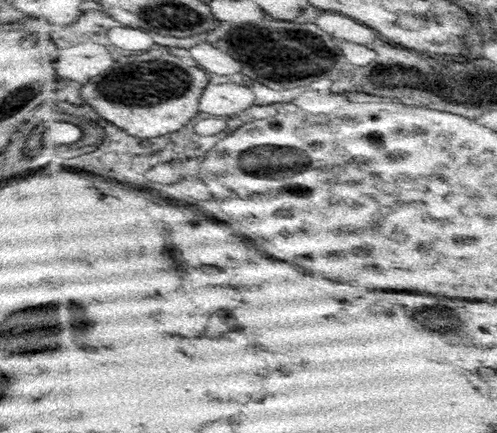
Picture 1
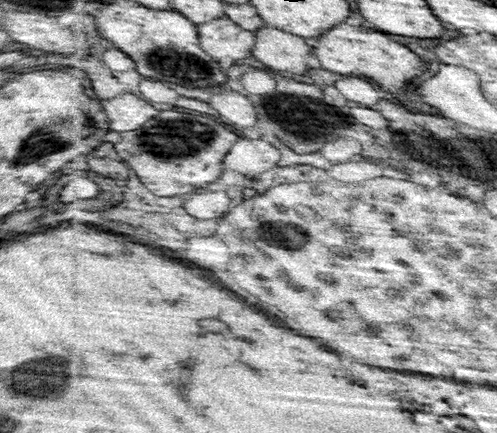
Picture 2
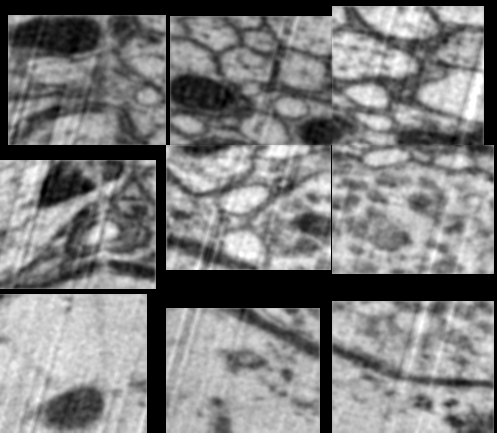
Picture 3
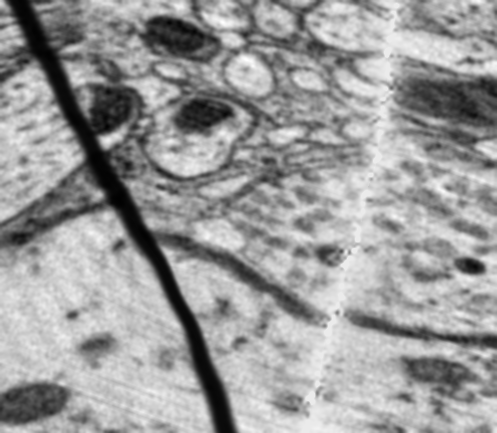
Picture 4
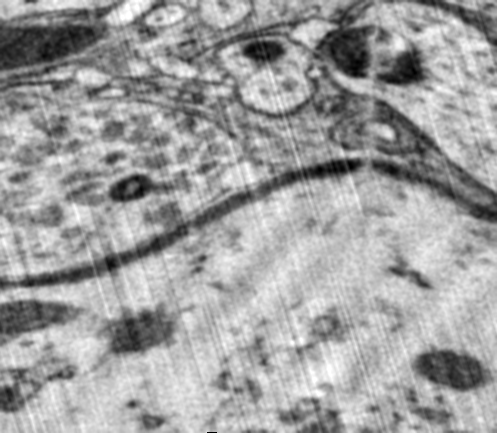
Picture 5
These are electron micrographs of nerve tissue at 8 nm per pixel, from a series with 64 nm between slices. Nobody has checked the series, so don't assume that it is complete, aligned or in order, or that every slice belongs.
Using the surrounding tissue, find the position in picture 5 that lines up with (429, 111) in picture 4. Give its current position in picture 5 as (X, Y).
(42, 61)

